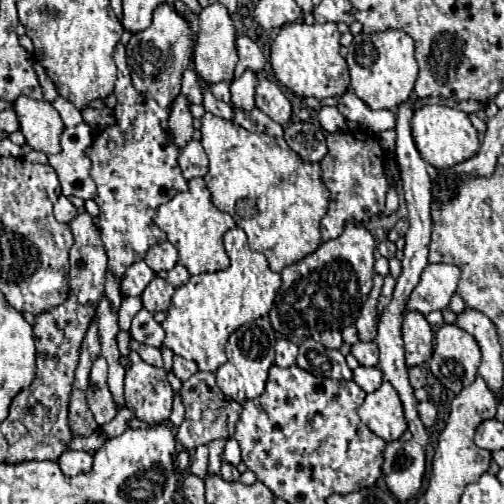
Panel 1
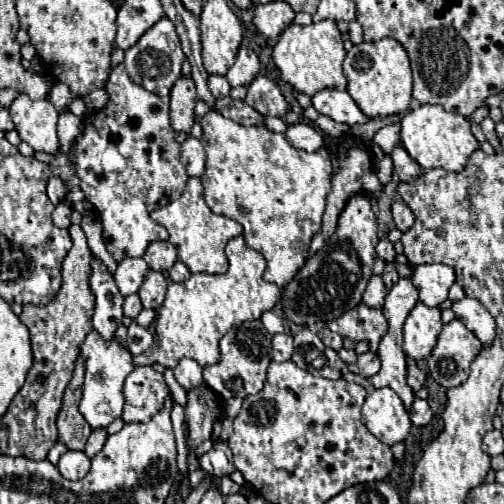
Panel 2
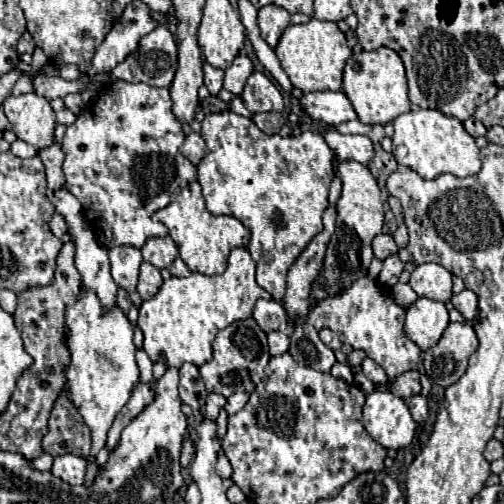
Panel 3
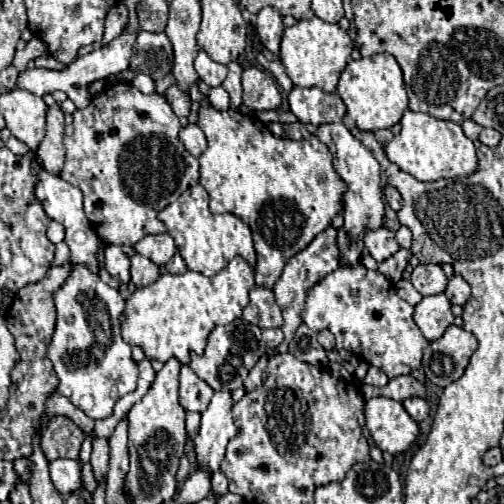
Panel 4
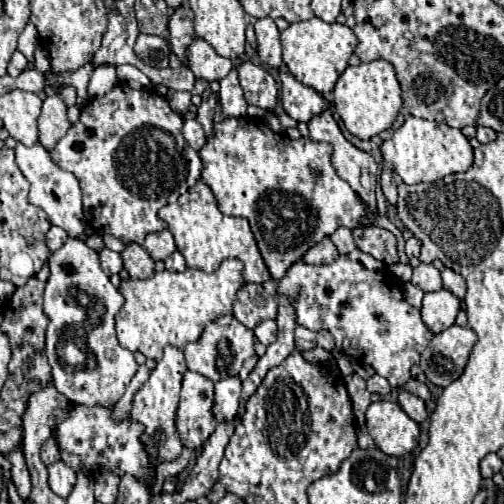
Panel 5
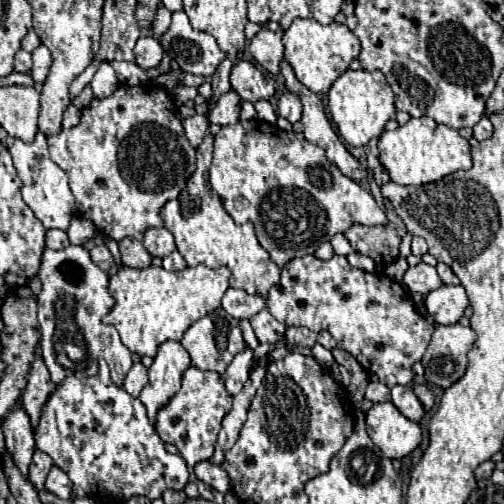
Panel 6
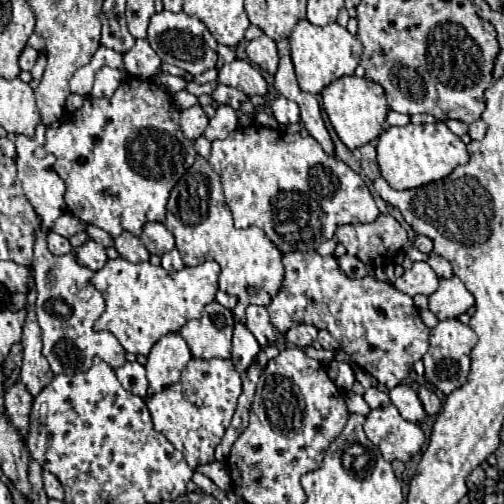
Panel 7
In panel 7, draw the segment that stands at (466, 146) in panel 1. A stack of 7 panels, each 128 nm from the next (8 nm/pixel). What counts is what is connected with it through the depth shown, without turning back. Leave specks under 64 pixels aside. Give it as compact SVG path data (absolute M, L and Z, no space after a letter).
M444 122L388 128L378 136L376 150L382 178L396 190L418 188L422 184L448 176L456 166L468 164L466 144Z

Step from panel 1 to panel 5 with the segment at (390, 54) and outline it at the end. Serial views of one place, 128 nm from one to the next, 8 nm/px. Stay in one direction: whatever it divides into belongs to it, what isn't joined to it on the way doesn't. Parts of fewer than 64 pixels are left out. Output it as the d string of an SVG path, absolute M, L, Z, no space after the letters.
M382 58L366 64L362 62L358 66L348 66L334 86L334 108L340 114L346 130L360 140L370 140L382 130L390 130L402 108L400 82L396 78L394 66Z

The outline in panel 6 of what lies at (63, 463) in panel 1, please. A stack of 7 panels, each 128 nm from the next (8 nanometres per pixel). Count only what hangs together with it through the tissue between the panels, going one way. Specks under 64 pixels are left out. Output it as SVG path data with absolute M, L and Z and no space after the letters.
M52 466L46 484L44 484L50 492L54 492L60 498L70 498L72 496L72 482L66 476L66 472L62 472L58 466Z

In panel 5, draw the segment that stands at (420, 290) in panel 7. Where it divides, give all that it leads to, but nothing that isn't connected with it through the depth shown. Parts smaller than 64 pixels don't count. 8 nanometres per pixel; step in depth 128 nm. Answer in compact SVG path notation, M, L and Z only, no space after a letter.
M420 264L420 266L416 266L414 274L412 274L412 284L420 286L424 292L442 290L440 272L432 264Z

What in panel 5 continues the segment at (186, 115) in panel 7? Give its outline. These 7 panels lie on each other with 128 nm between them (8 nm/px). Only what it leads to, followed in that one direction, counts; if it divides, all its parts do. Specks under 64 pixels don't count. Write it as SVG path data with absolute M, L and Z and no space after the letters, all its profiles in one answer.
M190 118L190 120L184 122L182 136L184 136L184 140L186 140L196 152L206 144L206 134L204 134L204 130L202 130L202 124L200 124L196 118Z

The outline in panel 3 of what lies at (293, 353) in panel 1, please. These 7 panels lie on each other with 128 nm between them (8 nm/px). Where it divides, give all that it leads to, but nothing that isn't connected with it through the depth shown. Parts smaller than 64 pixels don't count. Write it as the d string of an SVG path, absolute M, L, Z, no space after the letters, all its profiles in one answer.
M270 332L268 344L270 344L270 356L280 356L280 354L288 352L288 348L290 348L288 332Z

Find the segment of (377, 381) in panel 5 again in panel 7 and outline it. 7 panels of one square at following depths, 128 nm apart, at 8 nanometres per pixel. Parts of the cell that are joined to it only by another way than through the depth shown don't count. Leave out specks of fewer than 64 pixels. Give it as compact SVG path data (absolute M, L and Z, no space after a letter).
M368 388L364 392L364 400L368 402L368 406L374 410L374 408L382 408L382 406L388 406L390 404L390 398L386 392L378 390L378 388Z

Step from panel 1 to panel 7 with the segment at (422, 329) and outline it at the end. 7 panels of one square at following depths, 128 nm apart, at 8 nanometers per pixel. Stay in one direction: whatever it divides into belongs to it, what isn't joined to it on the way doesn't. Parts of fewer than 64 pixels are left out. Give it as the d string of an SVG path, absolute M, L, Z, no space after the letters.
M452 276L450 280L440 280L438 290L428 296L428 308L436 314L438 320L458 318L472 306L474 306L474 296L456 276Z

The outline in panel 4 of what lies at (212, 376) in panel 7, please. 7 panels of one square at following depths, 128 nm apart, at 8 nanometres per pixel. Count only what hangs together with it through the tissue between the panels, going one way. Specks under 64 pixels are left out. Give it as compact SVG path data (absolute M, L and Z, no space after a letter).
M190 366L180 368L180 404L184 410L204 412L212 398L214 390L200 380Z

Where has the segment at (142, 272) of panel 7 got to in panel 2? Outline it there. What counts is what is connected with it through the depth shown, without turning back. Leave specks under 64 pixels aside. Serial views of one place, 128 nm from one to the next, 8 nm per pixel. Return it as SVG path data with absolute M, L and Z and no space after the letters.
M244 236L228 240L230 268L224 274L192 274L186 282L172 282L166 292L164 304L156 310L156 322L150 332L156 336L152 348L144 354L132 356L134 366L162 364L176 368L180 358L194 358L200 366L210 366L220 360L218 342L236 324L246 320L258 320L266 310L272 310L280 298L280 288L262 278L266 260L260 252L246 246Z

